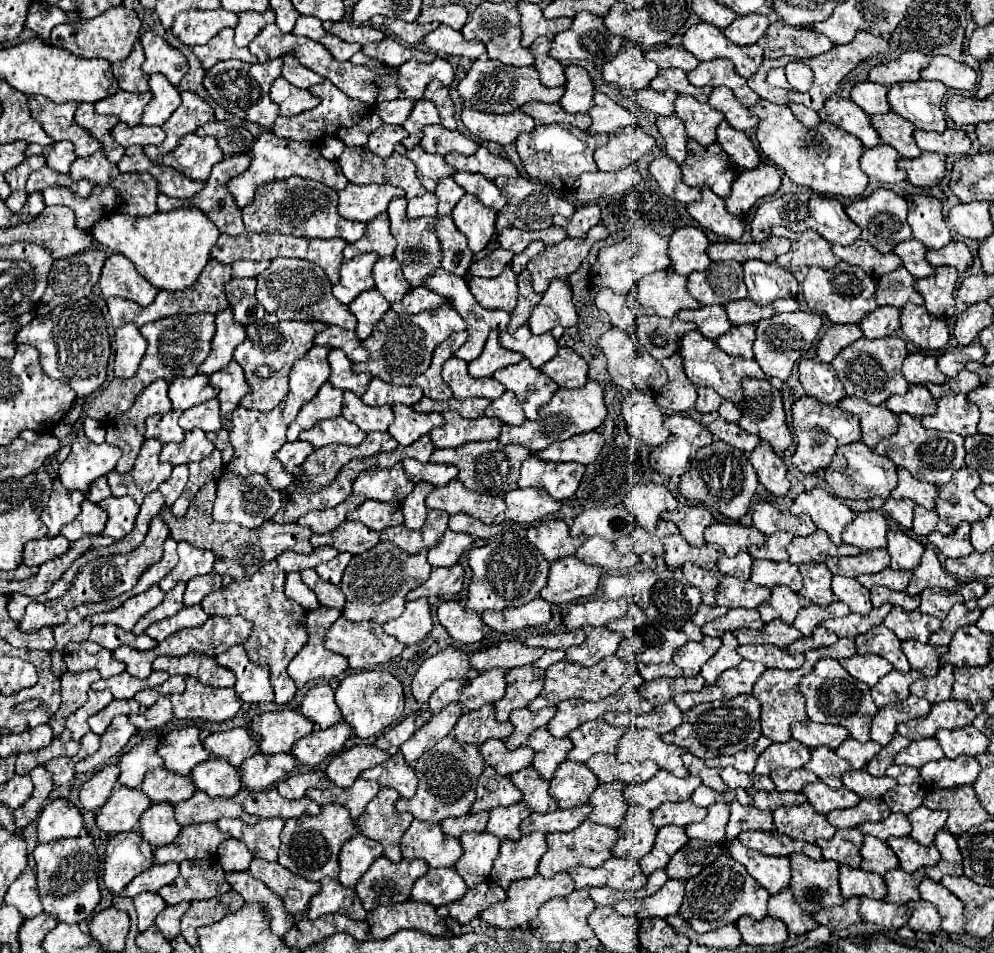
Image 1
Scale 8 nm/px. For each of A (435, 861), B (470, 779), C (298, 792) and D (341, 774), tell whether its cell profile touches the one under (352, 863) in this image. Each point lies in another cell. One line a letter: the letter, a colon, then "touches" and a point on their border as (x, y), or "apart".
A: apart
B: apart
C: apart
D: apart

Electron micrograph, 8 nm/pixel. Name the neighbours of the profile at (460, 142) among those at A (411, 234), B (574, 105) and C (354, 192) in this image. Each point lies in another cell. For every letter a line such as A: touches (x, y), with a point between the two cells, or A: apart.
A: apart
B: apart
C: apart

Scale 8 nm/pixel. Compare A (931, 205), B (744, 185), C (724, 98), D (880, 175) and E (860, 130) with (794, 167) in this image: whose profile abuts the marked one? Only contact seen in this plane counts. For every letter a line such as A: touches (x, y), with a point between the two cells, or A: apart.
A: apart
B: touches (776, 167)
C: touches (756, 117)
D: touches (860, 166)
E: touches (844, 131)

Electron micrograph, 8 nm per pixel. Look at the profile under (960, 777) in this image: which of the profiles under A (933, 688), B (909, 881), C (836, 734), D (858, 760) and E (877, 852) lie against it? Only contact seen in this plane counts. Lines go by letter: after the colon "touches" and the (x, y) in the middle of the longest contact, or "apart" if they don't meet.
A: apart
B: apart
C: apart
D: apart
E: apart

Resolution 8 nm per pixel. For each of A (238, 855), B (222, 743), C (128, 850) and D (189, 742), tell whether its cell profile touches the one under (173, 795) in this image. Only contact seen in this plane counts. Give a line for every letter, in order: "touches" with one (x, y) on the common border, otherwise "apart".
A: apart
B: apart
C: apart
D: touches (174, 772)

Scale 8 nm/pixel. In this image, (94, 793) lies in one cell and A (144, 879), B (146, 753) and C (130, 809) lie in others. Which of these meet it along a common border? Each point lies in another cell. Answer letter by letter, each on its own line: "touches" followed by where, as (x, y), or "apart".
A: apart
B: touches (119, 772)
C: touches (107, 799)

